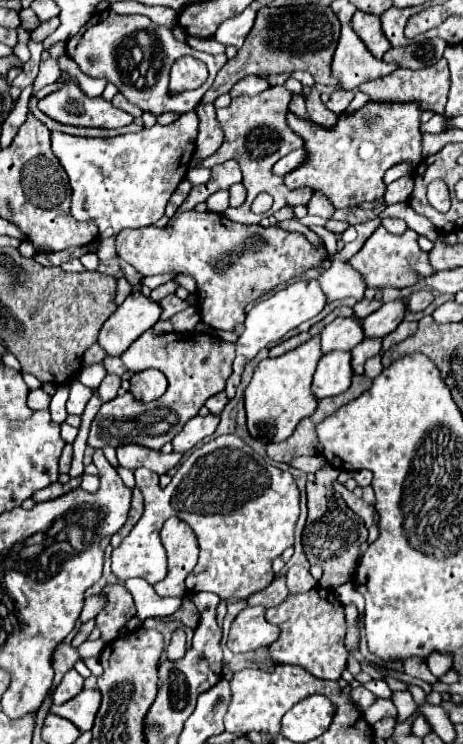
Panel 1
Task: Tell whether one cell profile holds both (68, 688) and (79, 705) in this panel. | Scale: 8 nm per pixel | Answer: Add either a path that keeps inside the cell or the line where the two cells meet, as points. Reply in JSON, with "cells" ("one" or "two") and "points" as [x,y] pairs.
{"cells":"two","points":[[54,704],[65,704],[66,702],[68,702],[68,700],[74,698],[74,696],[77,696],[83,689]]}

